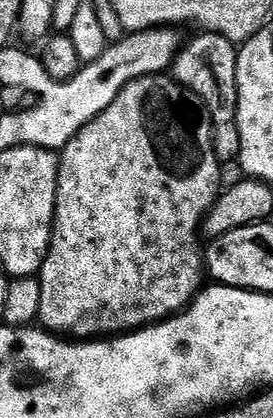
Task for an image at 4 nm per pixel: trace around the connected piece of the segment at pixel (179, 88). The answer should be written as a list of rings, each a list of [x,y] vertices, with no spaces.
[[[163,74],[142,76],[125,85],[114,102],[101,115],[90,120],[61,150],[51,245],[47,248],[47,256],[37,273],[41,292],[38,323],[46,331],[63,338],[114,338],[146,328],[147,325],[165,320],[186,308],[200,291],[204,283],[202,280],[205,280],[205,264],[201,259],[201,248],[195,245],[195,232],[197,236],[201,221],[221,191],[219,167],[221,161],[213,147],[213,129],[183,85],[176,84],[174,79]]]

